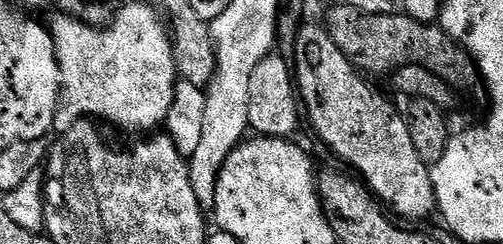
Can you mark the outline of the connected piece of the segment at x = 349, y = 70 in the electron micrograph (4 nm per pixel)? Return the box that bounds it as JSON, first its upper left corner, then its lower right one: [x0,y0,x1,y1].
[294,25,438,218]

